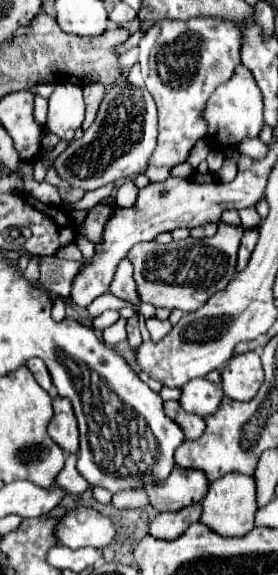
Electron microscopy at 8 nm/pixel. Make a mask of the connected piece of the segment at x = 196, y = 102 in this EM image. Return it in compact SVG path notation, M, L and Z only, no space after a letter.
M186 20L164 22L148 30L140 40L140 66L146 90L152 94L158 106L158 146L150 156L152 166L176 166L188 158L190 148L204 138L206 122L202 120L202 108L208 96L224 84L238 60L240 36L234 24L222 24L222 20Z

